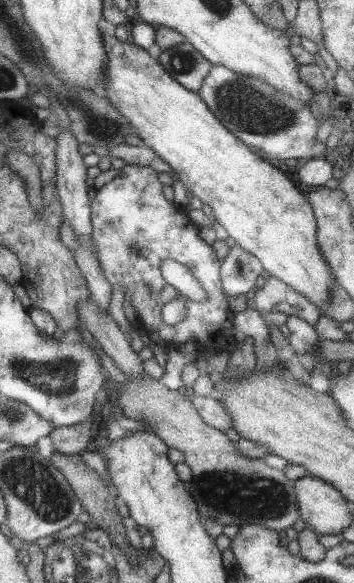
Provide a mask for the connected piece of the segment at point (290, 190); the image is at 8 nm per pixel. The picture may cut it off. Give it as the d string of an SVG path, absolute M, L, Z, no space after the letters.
M101 34L103 49L107 58L101 86L109 102L133 128L143 145L151 148L172 170L177 180L200 200L210 207L214 218L226 231L228 241L238 245L255 256L262 265L265 276L279 278L290 285L296 293L314 304L322 315L322 308L330 302L330 287L334 284L329 268L322 260L315 232L316 221L312 207L305 194L284 176L274 164L260 158L208 111L197 93L187 90L171 77L164 67L139 46L130 40L121 42L114 35Z

